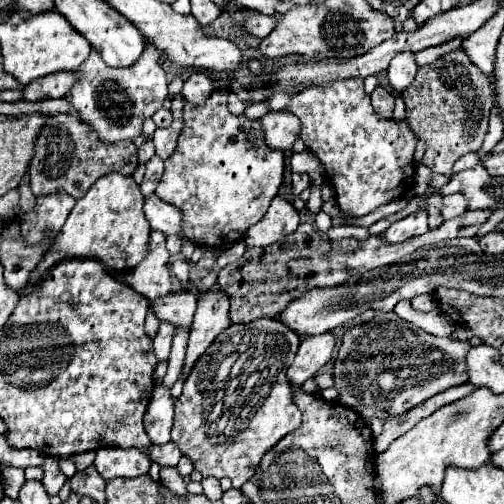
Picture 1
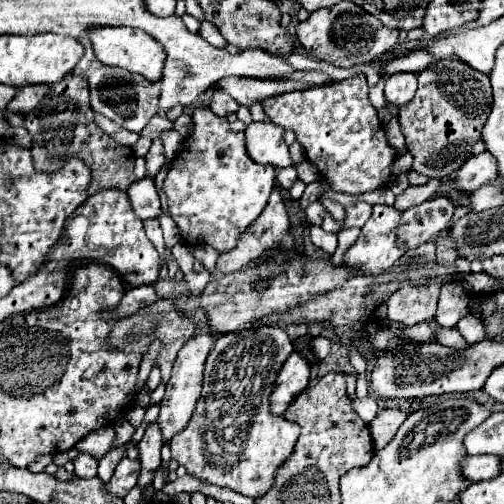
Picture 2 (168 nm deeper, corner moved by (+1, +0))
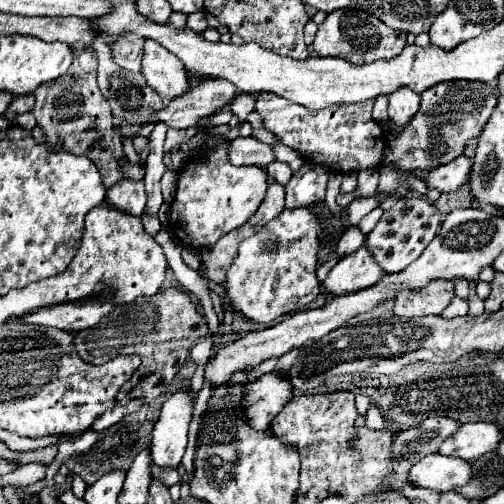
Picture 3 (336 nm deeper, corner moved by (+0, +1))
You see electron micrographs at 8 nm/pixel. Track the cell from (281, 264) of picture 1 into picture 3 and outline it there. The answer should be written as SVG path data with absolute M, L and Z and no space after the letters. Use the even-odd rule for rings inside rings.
M167 288L155 294L155 298L137 298L131 304L117 306L105 318L101 318L99 324L77 332L73 344L83 362L93 366L101 366L121 354L141 356L139 370L131 376L127 386L119 390L117 396L117 404L125 406L129 400L135 400L135 396L143 402L151 402L161 396L183 366L193 344L205 334L205 318L191 306L189 294L185 294L181 288Z

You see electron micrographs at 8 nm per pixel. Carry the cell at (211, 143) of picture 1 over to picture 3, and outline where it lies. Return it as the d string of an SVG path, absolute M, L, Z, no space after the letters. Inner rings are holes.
M219 142L217 144L217 150L211 152L205 160L189 160L187 166L181 170L179 174L179 182L177 182L177 192L175 192L175 198L173 198L173 204L171 204L171 230L173 234L181 240L181 244L185 248L193 248L195 252L207 248L207 246L213 246L223 234L239 228L241 224L245 224L253 214L255 210L259 208L259 204L263 202L265 198L265 190L267 190L267 174L263 168L257 168L257 166L231 166L227 162L227 144L229 142Z

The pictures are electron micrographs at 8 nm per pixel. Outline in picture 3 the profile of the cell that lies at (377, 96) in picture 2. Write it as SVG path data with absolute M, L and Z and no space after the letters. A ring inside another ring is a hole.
M377 98L375 106L373 106L373 118L377 124L385 124L387 118L387 98Z

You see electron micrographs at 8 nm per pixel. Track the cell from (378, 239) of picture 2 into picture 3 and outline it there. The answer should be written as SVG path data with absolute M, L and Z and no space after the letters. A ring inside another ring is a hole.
M363 246L359 252L339 260L329 276L323 280L323 292L329 296L341 296L365 290L383 278L383 270L375 266L371 254Z

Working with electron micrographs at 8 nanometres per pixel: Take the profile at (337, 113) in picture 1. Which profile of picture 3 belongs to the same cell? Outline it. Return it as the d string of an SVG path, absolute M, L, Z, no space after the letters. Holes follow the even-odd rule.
M259 94L255 110L261 114L263 128L275 134L279 142L297 150L307 162L325 164L331 172L351 174L377 168L383 160L385 136L381 126L373 122L371 108L373 102L357 102L351 106L331 106L315 112L275 94Z

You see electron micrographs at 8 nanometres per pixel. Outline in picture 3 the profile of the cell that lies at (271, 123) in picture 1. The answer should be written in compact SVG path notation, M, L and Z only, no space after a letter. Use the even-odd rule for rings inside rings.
M253 136L249 138L235 138L229 146L229 162L233 166L267 166L271 164L275 158L273 158L273 150L255 140Z

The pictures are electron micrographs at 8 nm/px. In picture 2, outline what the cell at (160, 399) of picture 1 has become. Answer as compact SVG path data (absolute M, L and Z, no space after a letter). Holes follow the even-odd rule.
M150 423L144 431L142 441L138 443L140 463L142 463L142 475L138 477L140 487L146 487L148 483L152 483L154 471L160 465L160 447L162 447L162 431L158 423Z

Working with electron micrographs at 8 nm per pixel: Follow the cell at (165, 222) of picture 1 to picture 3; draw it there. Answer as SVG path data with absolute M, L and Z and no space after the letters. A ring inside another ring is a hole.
M127 178L119 180L117 184L113 184L107 190L105 202L121 212L131 214L131 216L141 216L145 210L145 202L147 202L143 182L141 180L127 180Z

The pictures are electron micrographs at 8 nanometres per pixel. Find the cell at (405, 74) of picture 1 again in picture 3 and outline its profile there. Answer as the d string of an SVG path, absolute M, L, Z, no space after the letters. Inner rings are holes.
M405 86L395 90L395 94L391 94L389 98L389 118L397 126L405 128L409 120L415 116L415 112L419 110L419 102L421 98L413 90L407 90Z

